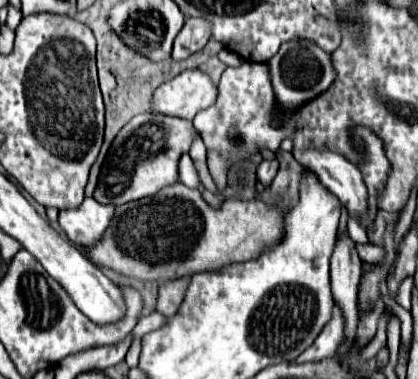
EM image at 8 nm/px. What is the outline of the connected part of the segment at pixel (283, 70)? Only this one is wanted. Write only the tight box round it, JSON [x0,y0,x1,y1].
[268,40,334,112]

